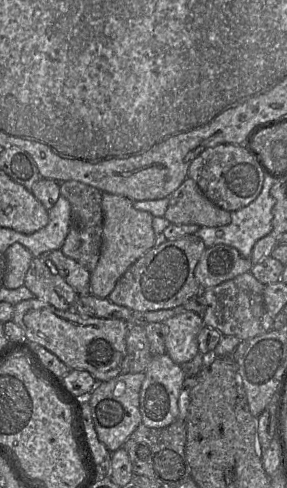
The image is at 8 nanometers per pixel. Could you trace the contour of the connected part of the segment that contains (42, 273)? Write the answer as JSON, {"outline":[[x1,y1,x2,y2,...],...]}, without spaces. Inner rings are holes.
{"outline":[[33,257,27,270,24,280,24,286,27,287,36,298,39,298,58,310,69,310,69,305,55,290,51,270,46,263]]}

